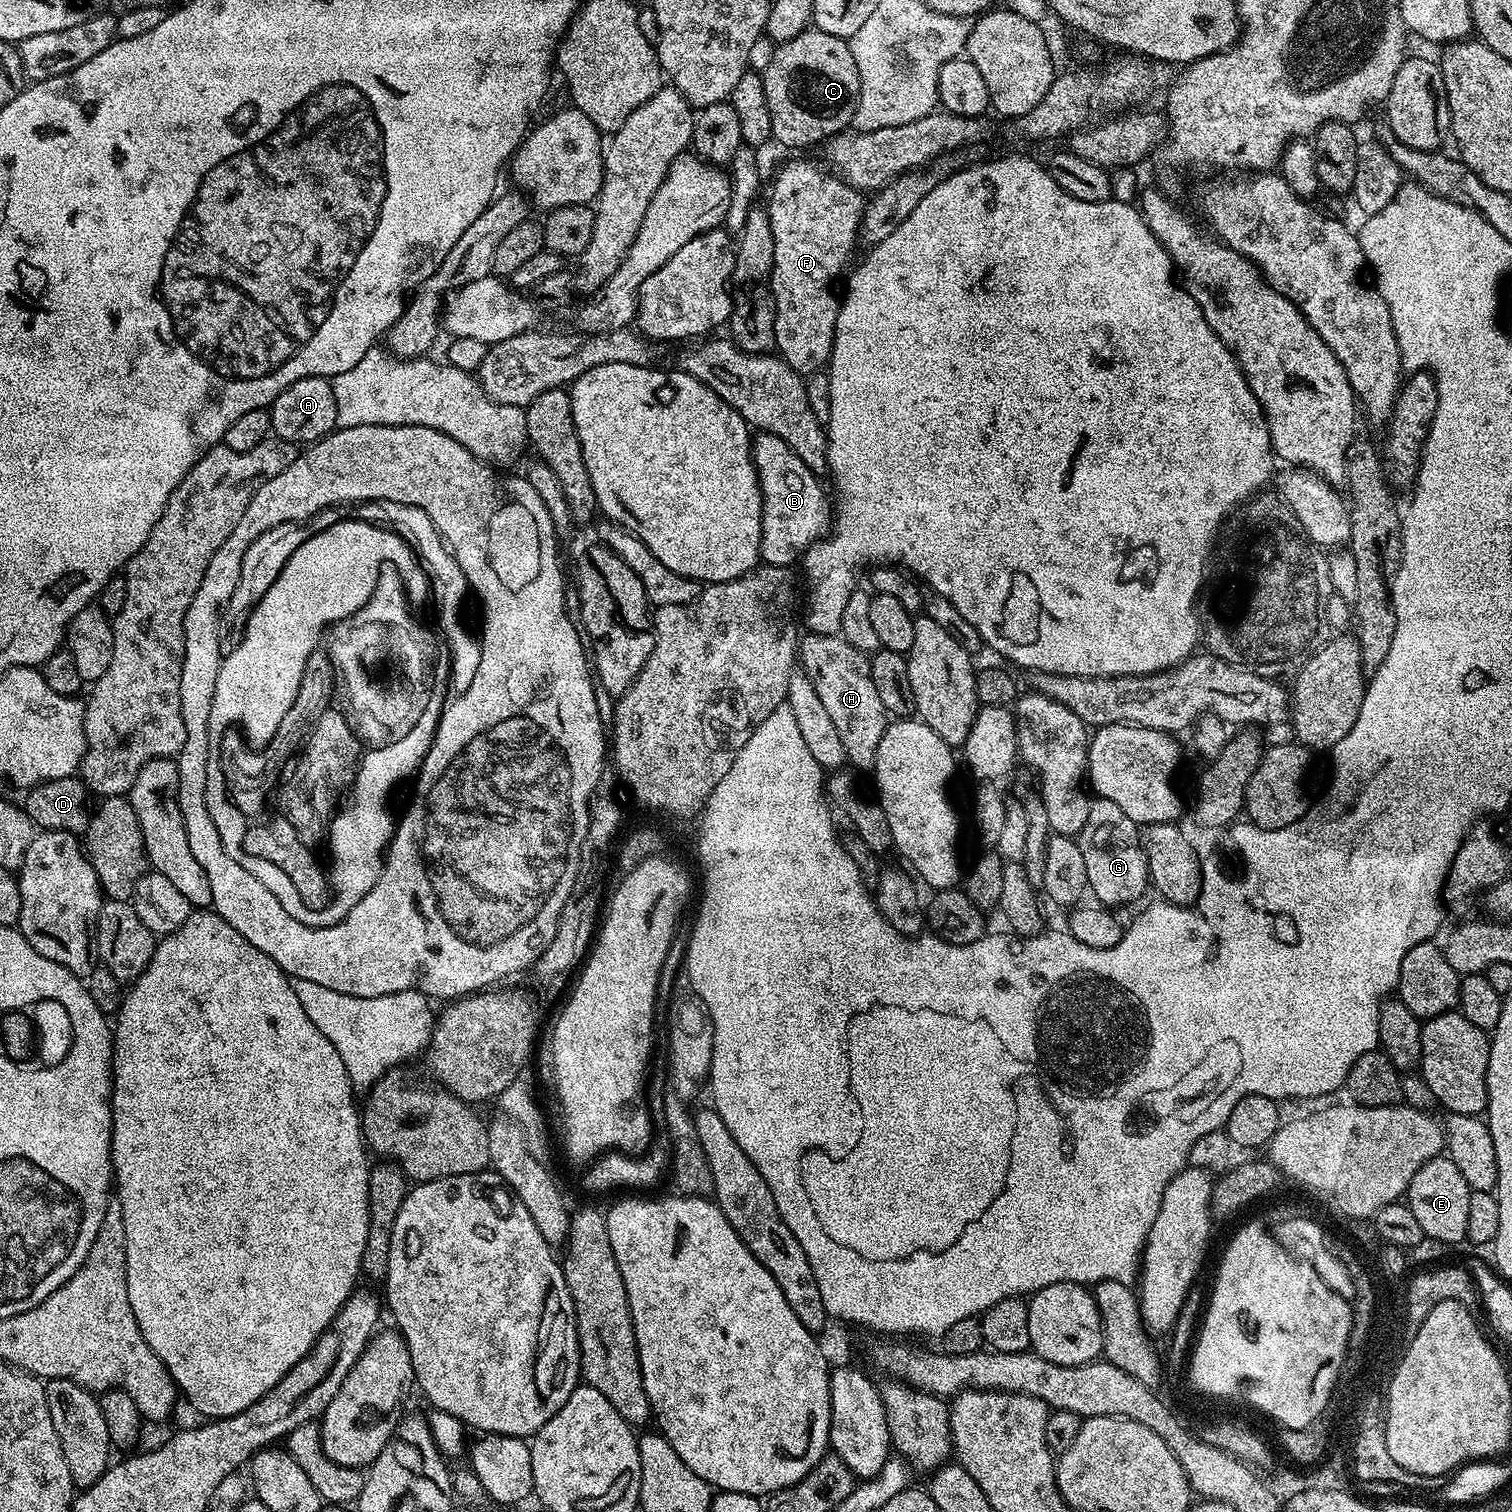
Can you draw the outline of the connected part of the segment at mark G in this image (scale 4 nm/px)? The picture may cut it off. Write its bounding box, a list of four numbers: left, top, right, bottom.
[1078,796,1149,910]

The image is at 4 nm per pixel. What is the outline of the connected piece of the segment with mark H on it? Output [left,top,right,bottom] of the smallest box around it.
[798,632,890,769]

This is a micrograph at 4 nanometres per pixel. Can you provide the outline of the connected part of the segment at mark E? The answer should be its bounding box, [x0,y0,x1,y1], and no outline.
[1406,1154,1471,1246]

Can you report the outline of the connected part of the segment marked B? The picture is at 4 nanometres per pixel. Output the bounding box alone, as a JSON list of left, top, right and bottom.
[752,431,830,566]

